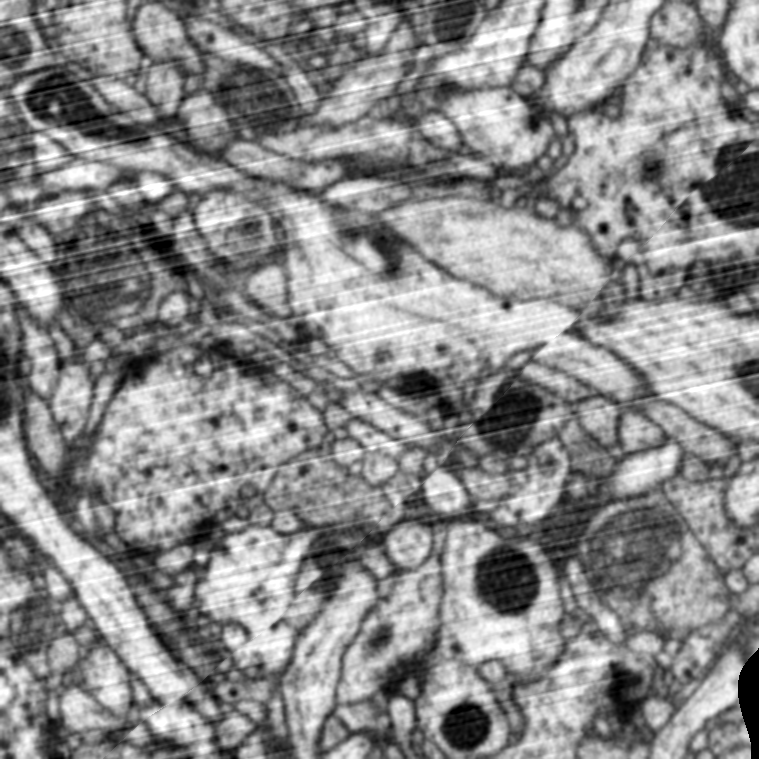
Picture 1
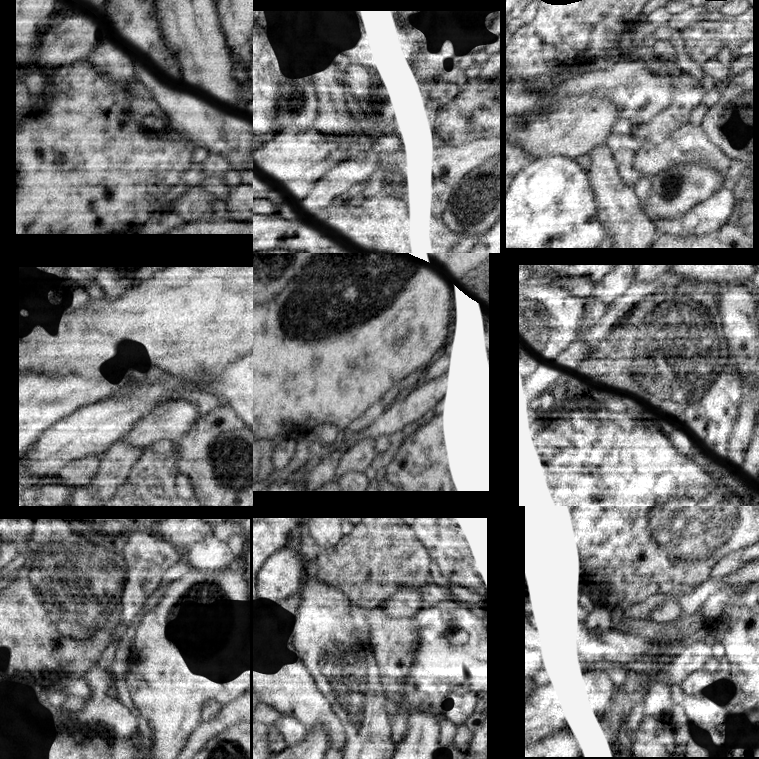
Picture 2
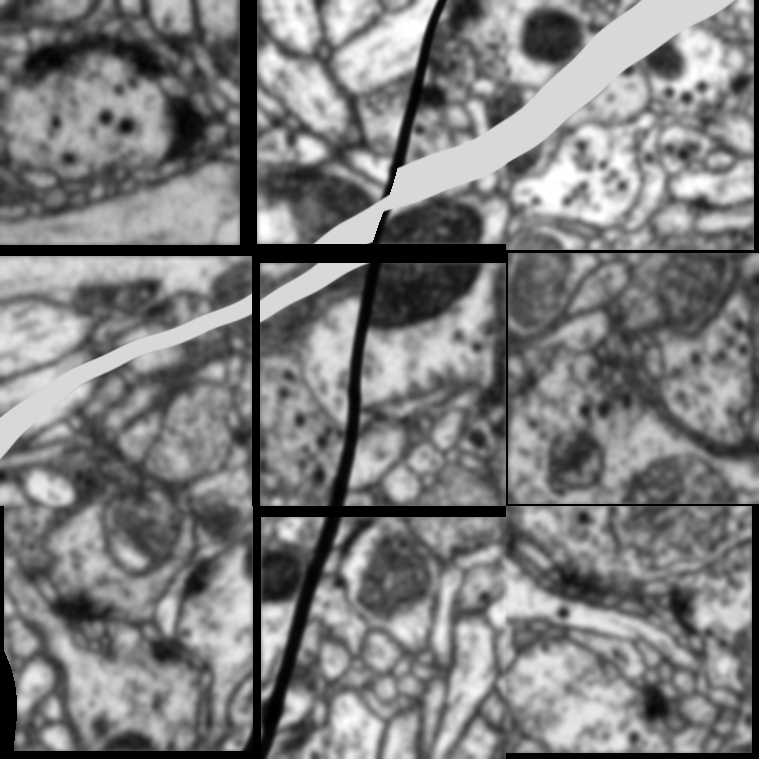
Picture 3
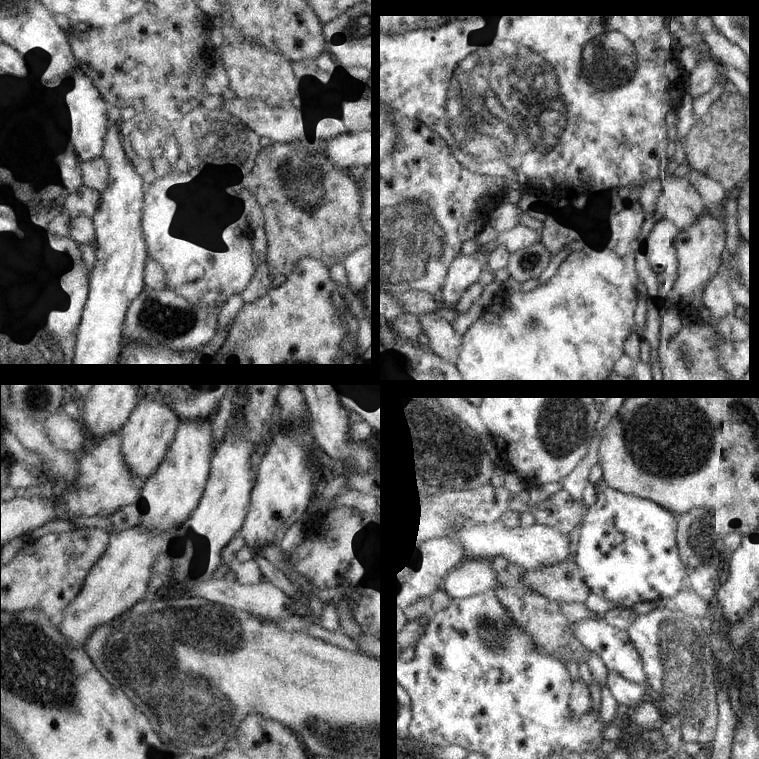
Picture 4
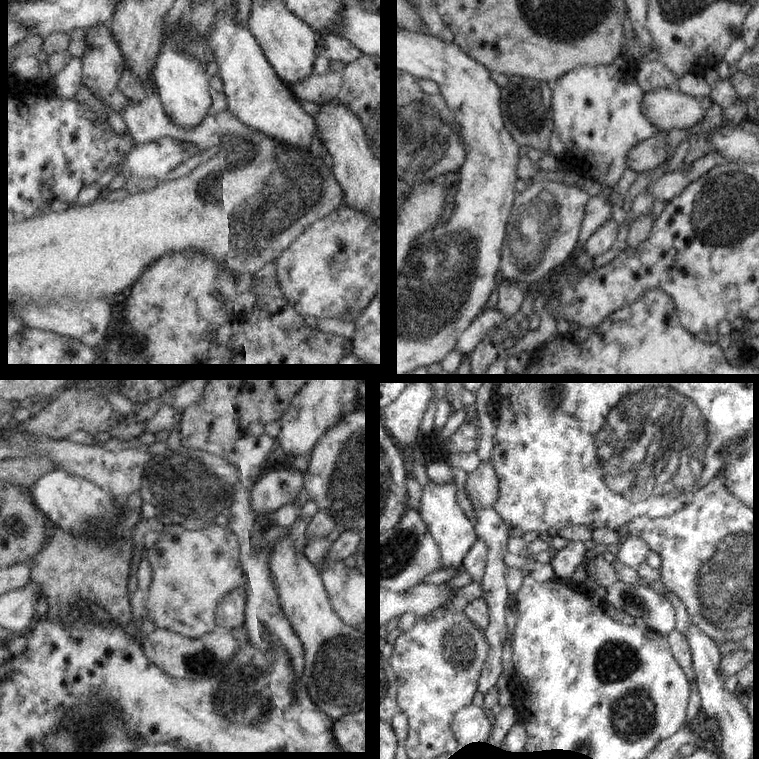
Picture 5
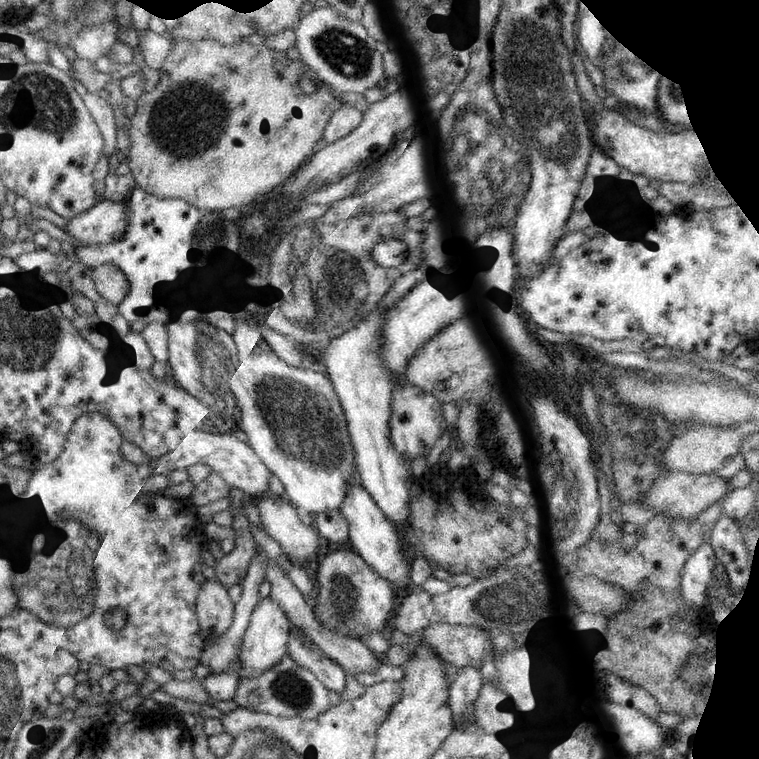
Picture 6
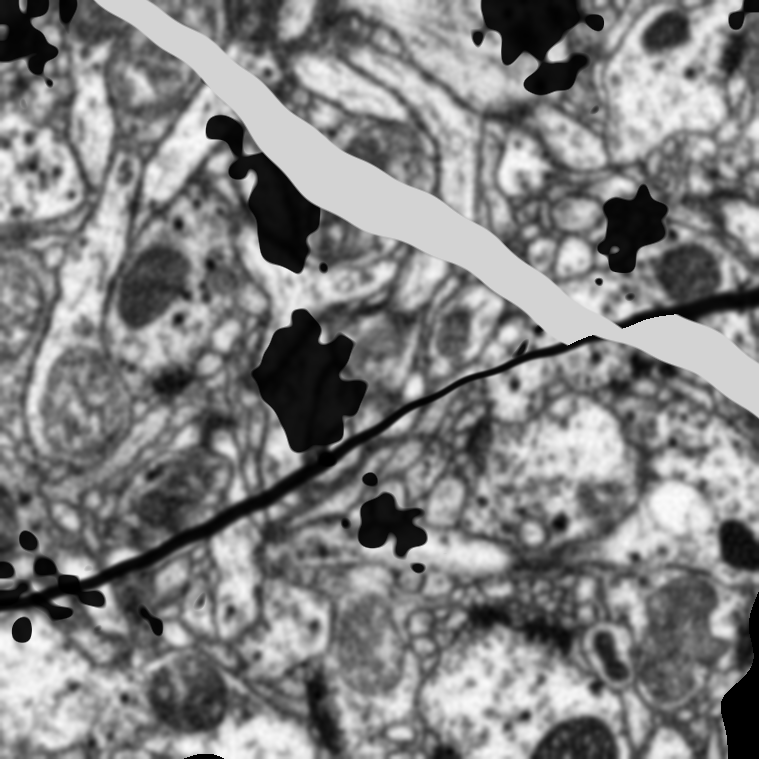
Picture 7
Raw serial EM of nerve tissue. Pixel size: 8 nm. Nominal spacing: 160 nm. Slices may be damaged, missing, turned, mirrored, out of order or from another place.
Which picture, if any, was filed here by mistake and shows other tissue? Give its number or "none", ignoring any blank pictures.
none

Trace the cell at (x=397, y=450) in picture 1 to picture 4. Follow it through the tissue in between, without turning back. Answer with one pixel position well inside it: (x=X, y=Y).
(x=725, y=53)

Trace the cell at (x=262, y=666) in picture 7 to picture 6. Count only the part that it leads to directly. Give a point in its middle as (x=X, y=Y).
(x=340, y=741)

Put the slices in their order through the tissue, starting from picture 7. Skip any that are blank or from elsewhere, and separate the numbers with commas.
7, 6, 5, 4, 3, 2, 1

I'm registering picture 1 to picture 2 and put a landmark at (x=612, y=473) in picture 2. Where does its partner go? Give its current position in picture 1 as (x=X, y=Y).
(x=178, y=417)

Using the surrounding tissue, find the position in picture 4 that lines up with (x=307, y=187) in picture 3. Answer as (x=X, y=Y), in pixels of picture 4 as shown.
(x=157, y=625)

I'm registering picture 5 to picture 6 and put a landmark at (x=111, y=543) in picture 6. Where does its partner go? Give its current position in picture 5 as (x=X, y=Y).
(x=593, y=406)

